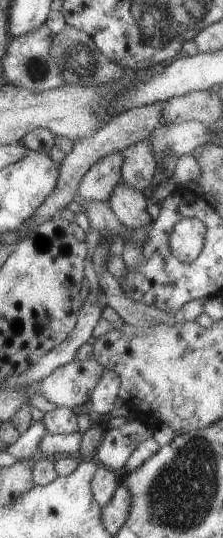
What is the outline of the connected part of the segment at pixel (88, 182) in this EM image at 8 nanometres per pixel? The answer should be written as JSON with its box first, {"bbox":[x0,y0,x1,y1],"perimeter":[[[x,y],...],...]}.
{"bbox":[76,153,122,201],"perimeter":[[[110,153],[94,162],[76,187],[77,200],[108,201],[114,187],[121,183],[122,155]]]}

